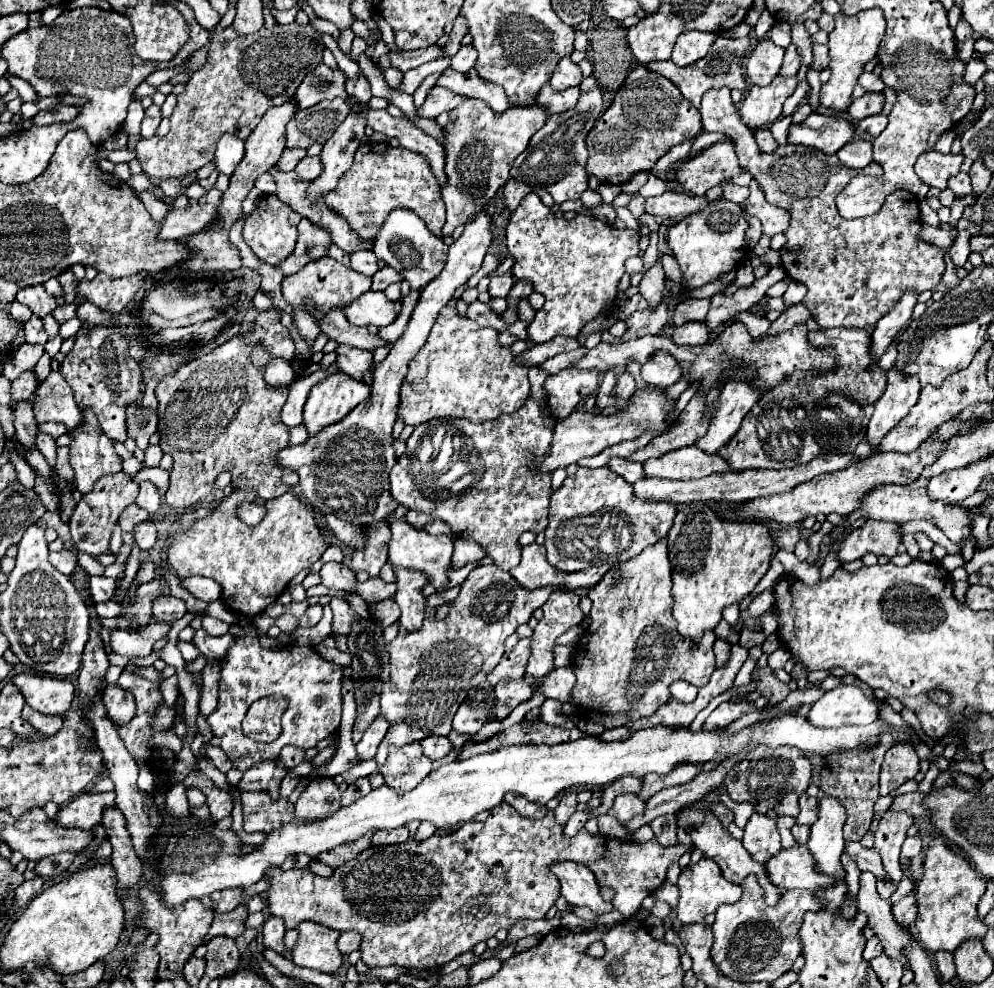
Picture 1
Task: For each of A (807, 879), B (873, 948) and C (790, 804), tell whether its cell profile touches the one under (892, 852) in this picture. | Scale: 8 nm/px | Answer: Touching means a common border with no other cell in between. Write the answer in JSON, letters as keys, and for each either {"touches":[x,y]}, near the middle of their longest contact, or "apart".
{"A":"apart","B":"apart","C":"apart"}

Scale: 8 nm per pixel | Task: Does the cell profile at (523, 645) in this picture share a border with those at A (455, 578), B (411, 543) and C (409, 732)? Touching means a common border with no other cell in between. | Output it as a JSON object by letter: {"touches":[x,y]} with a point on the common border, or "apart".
{"A":"apart","B":"apart","C":{"touches":[495,665]}}

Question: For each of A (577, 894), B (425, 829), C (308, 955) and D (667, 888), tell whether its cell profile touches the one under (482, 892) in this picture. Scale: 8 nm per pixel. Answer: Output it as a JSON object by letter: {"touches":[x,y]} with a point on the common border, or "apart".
{"A":{"touches":[575,862]},"B":{"touches":[425,839]},"C":{"touches":[319,924]},"D":{"touches":[659,886]}}

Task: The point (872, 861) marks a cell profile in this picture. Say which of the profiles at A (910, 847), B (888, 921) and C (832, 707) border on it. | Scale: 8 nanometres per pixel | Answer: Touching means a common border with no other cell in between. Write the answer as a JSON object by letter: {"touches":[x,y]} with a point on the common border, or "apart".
{"A":"apart","B":{"touches":[871,872]},"C":"apart"}

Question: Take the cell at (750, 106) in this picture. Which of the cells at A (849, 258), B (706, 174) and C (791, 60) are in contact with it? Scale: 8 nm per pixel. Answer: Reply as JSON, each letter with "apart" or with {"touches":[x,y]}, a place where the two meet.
{"A":{"touches":[742,120]},"B":"apart","C":{"touches":[787,76]}}

